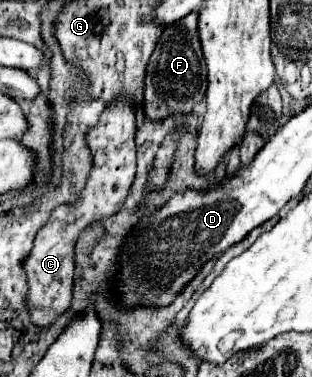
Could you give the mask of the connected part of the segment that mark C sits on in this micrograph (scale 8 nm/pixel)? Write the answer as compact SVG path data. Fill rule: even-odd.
M117 97L99 115L95 127L85 133L87 147L93 157L93 167L85 181L79 197L67 205L59 205L49 215L47 223L41 227L33 241L33 249L25 259L27 273L27 311L35 327L51 327L55 319L71 307L73 297L73 257L75 239L91 223L113 215L117 205L129 193L135 179L135 113L129 97Z

